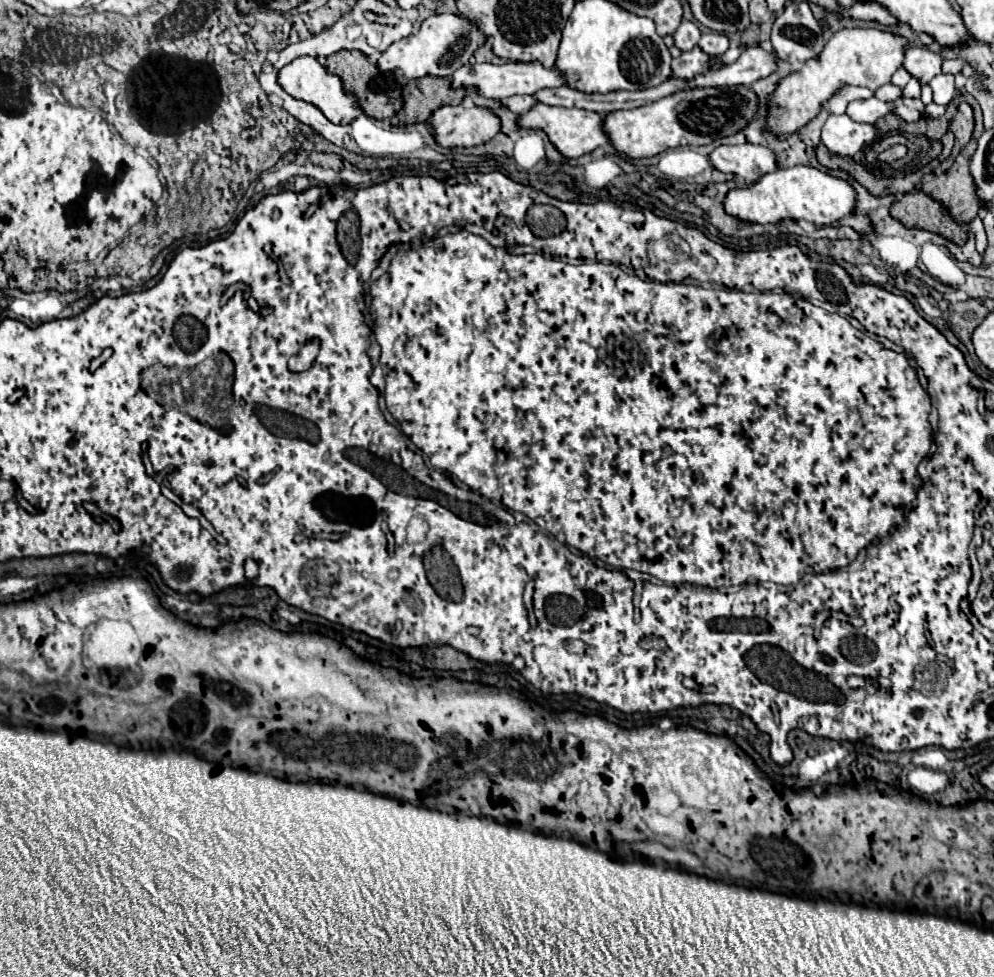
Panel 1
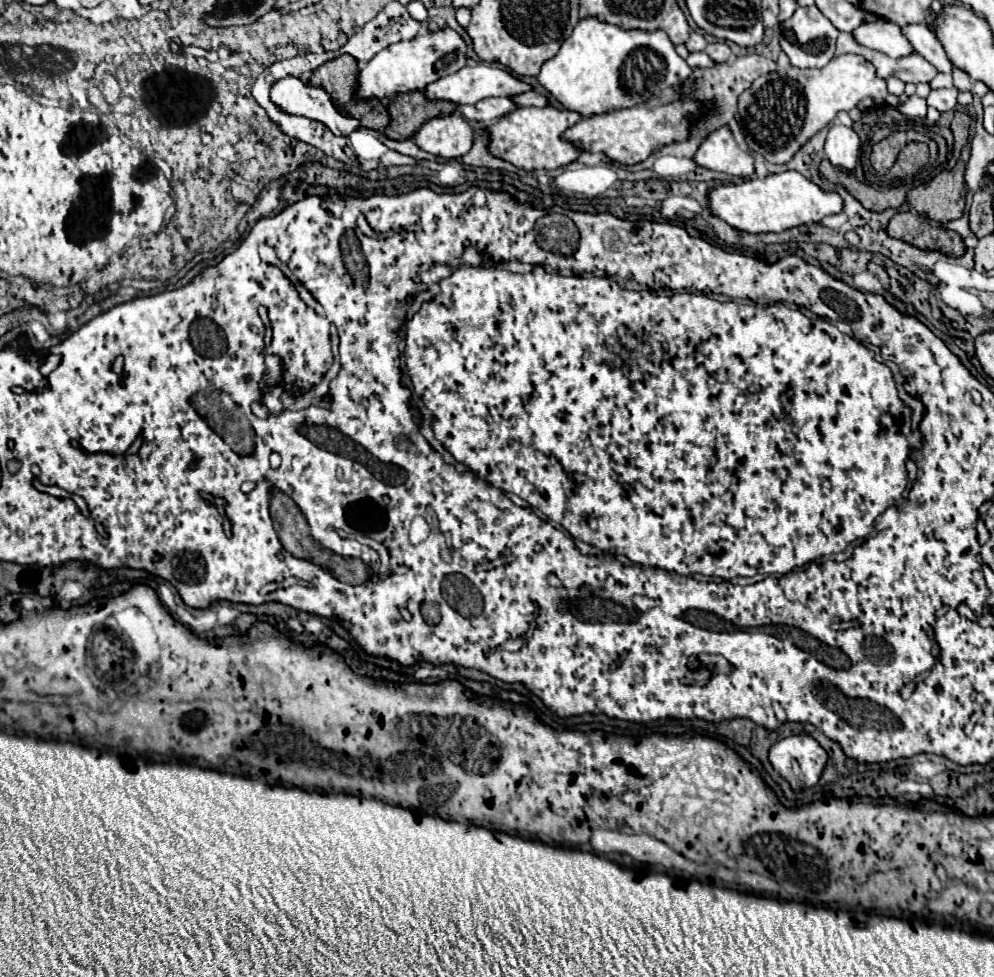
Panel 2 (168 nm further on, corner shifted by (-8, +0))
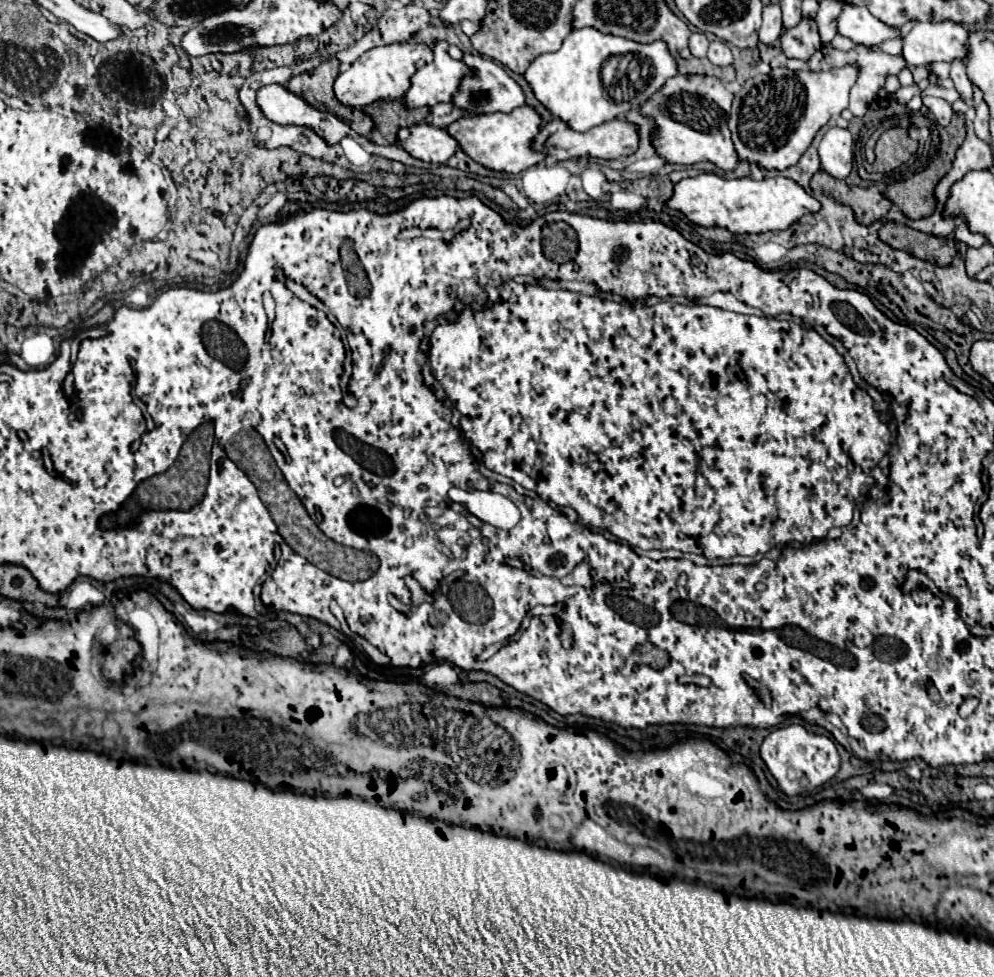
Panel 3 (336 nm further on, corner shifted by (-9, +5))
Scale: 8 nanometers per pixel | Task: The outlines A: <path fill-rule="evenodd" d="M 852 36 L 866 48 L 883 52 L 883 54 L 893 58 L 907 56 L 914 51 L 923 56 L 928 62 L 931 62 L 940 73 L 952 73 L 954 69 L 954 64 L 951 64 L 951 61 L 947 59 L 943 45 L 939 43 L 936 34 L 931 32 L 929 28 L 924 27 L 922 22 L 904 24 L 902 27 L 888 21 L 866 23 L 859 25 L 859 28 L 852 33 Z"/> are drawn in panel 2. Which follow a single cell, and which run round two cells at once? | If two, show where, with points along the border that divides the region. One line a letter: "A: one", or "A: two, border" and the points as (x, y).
A: two, border (900, 27), (900, 33), (913, 50)

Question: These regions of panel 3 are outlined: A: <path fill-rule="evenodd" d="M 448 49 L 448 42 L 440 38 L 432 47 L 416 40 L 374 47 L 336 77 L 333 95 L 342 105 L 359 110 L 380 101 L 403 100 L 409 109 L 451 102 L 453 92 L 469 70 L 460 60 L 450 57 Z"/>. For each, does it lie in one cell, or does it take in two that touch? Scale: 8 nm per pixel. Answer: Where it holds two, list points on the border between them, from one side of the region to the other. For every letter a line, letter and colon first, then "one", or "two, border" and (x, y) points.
A: two, border (432, 47), (431, 60), (424, 64), (409, 79), (408, 86), (403, 93), (403, 99)

